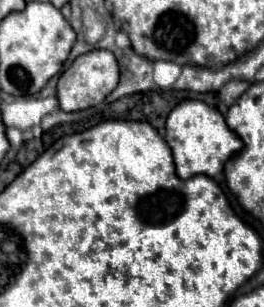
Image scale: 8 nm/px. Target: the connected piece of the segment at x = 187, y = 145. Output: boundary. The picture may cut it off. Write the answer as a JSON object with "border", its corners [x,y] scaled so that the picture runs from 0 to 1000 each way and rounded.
{"border":[[[693,329],[640,368],[625,459],[655,492],[663,550],[686,583],[716,583],[731,570],[814,577],[845,557],[860,518],[920,492],[920,459],[905,459],[905,446],[890,446],[890,433],[860,420],[852,381],[814,349],[792,349],[769,329]]]}

